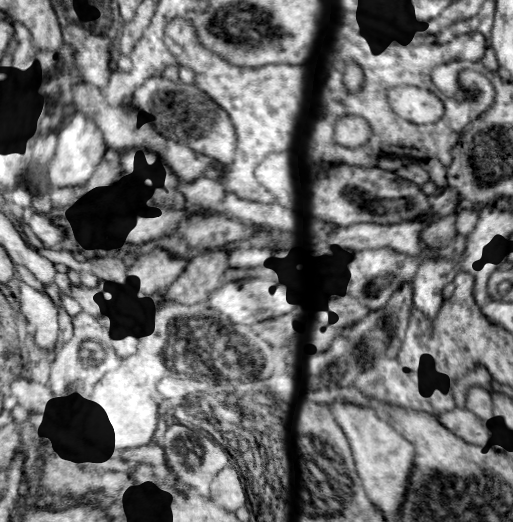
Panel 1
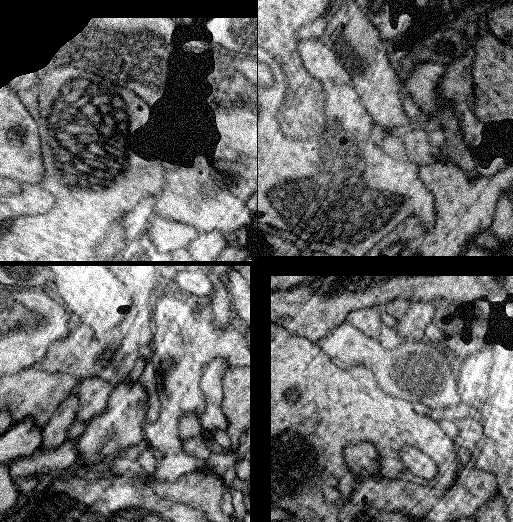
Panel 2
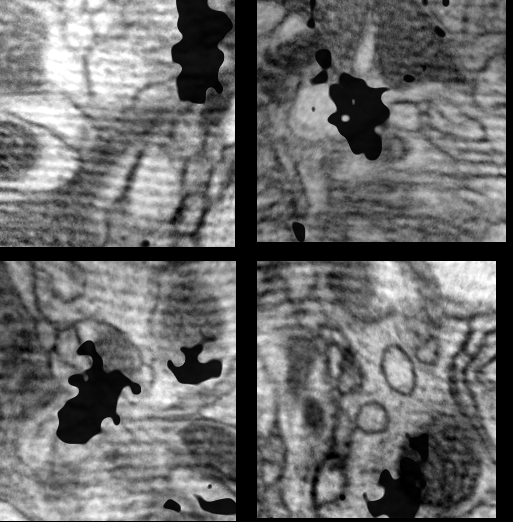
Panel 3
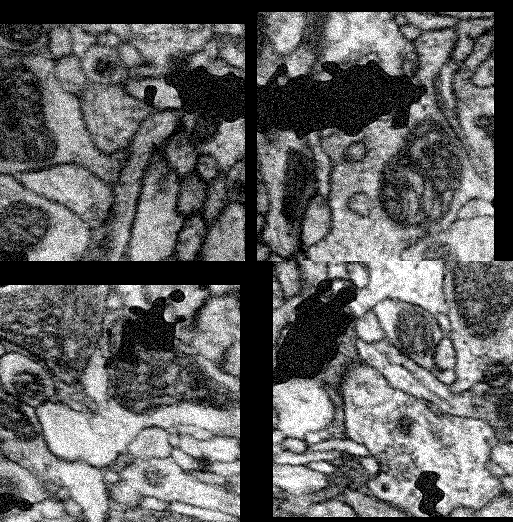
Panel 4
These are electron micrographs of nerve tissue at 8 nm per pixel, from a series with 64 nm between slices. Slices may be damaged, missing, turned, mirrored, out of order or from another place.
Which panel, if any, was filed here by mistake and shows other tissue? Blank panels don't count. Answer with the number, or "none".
none

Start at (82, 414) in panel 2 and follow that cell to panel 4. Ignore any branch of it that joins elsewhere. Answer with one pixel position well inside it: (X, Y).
(153, 443)

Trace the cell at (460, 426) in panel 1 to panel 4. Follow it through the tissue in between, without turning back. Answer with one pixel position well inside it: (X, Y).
(70, 77)

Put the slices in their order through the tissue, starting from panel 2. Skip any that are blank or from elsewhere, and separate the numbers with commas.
2, 1, 3, 4

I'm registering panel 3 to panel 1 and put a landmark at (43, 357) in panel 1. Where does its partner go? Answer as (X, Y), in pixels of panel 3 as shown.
(367, 195)

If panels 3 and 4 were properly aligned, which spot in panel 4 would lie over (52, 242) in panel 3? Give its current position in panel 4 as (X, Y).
(54, 322)

